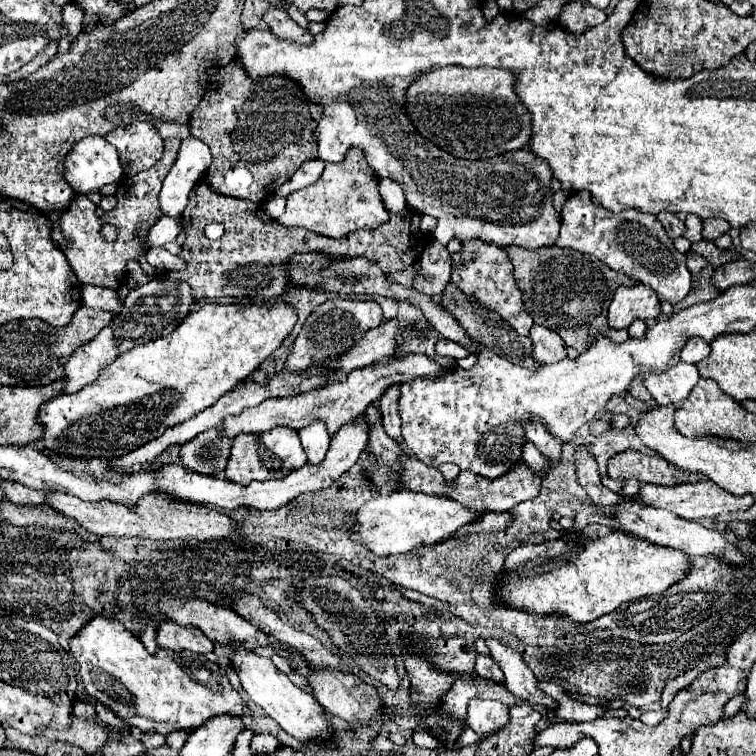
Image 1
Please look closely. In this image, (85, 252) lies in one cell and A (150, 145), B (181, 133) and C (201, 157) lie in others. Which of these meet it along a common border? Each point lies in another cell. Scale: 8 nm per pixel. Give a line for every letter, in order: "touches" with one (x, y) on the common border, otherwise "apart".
A: touches (151, 166)
B: touches (174, 138)
C: touches (164, 179)

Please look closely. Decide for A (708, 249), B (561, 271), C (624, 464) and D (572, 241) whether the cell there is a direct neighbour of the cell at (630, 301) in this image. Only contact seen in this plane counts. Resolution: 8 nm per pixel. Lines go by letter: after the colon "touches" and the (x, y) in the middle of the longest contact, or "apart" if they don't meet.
A: apart
B: touches (613, 296)
C: apart
D: touches (651, 289)

